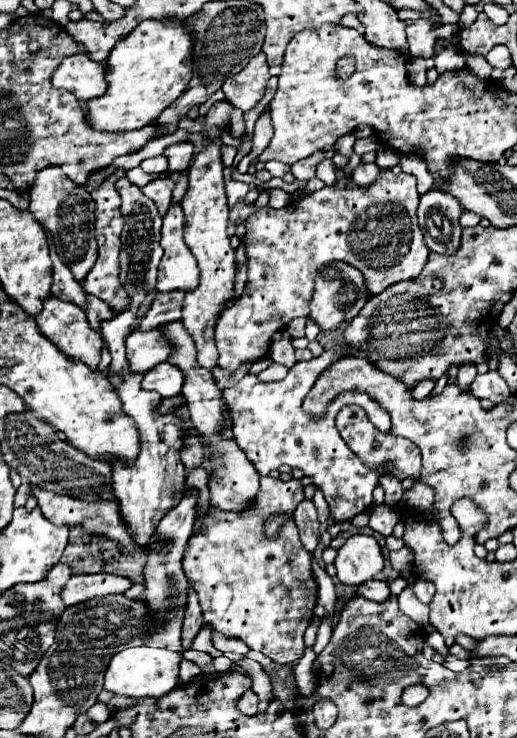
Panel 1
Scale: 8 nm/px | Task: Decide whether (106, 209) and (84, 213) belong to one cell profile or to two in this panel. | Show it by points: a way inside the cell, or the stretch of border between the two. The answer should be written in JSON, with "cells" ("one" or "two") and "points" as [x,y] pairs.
{"cells":"two","points":[[84,281],[98,258],[95,230],[96,202],[91,198],[91,194]]}

